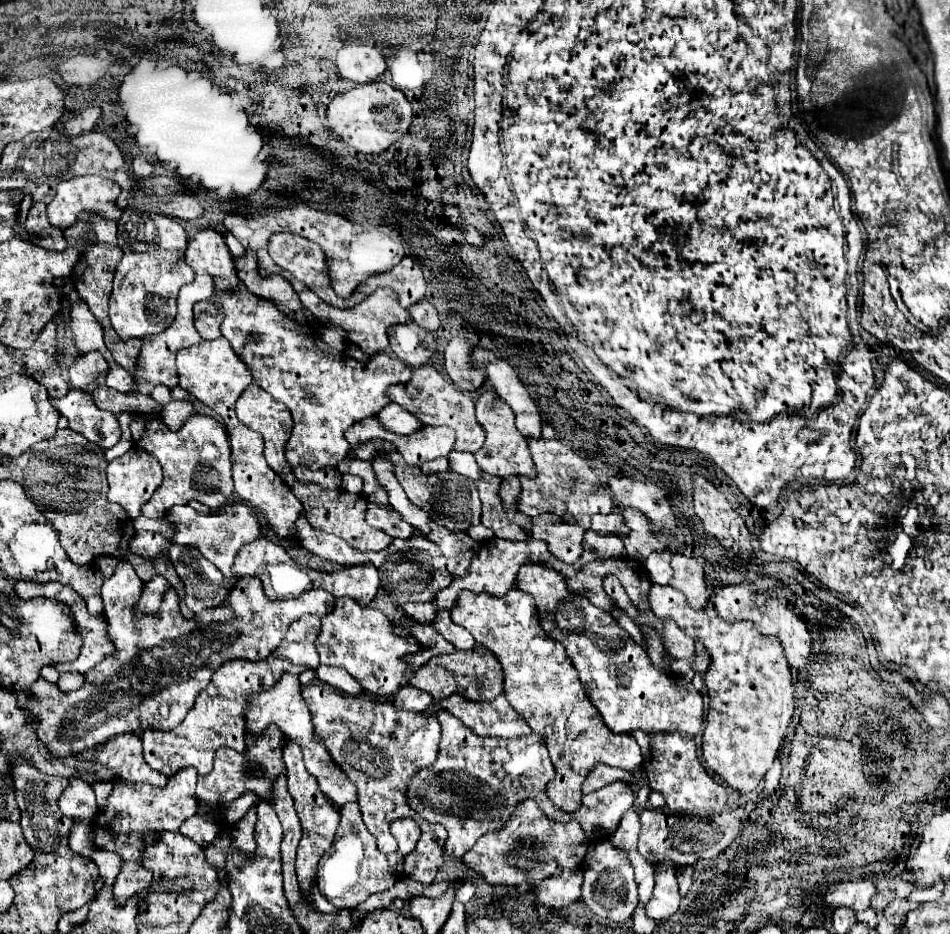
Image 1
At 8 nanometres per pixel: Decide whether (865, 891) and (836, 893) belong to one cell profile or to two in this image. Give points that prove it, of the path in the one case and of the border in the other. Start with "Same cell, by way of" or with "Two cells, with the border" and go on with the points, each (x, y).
Same cell, by way of (851, 893)

